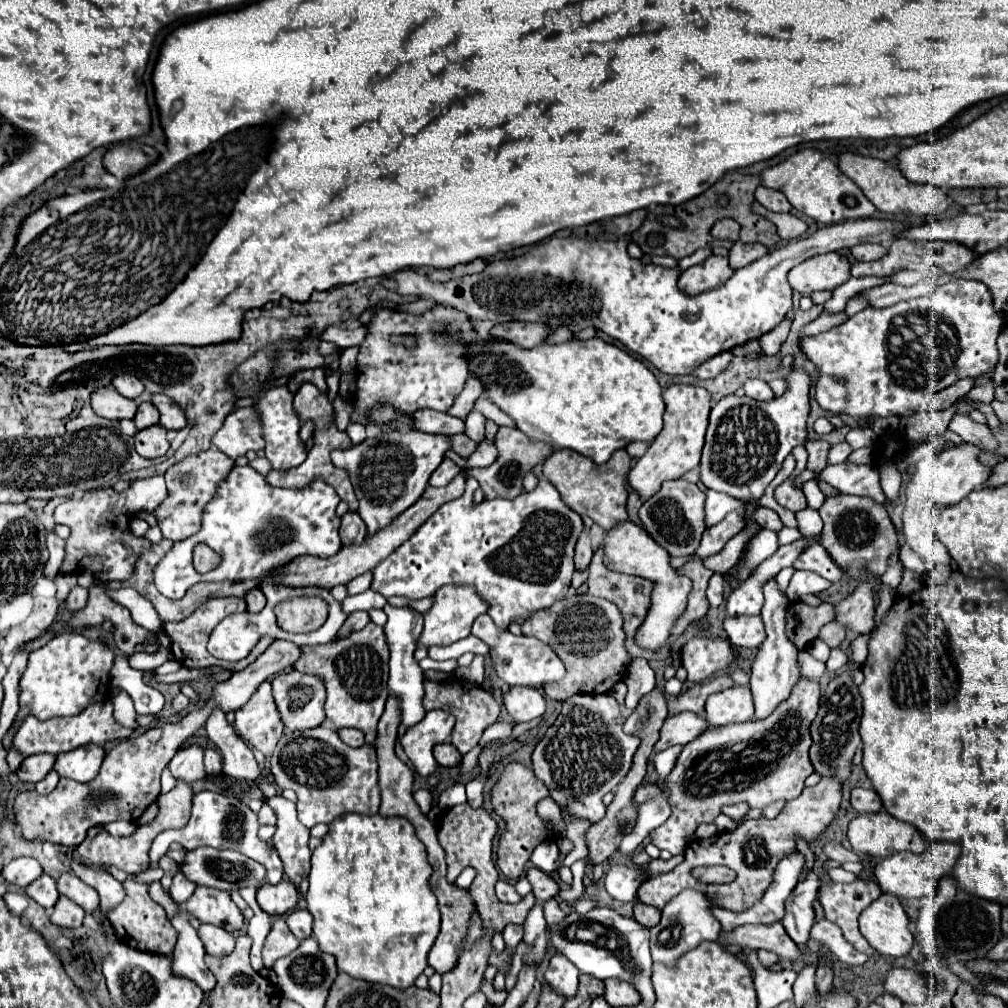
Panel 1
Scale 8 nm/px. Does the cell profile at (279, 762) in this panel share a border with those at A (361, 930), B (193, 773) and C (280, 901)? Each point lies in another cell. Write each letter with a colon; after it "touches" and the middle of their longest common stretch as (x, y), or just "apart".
A: touches (353, 812)
B: apart
C: apart

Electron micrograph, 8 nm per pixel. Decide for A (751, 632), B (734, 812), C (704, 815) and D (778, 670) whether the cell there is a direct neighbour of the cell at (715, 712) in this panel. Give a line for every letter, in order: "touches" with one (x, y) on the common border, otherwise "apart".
A: apart
B: apart
C: touches (731, 723)
D: touches (753, 701)

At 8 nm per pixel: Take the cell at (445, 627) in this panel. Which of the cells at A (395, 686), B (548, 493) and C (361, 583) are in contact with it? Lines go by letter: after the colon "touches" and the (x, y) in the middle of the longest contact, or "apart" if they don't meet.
A: touches (421, 631)
B: touches (466, 584)
C: apart

